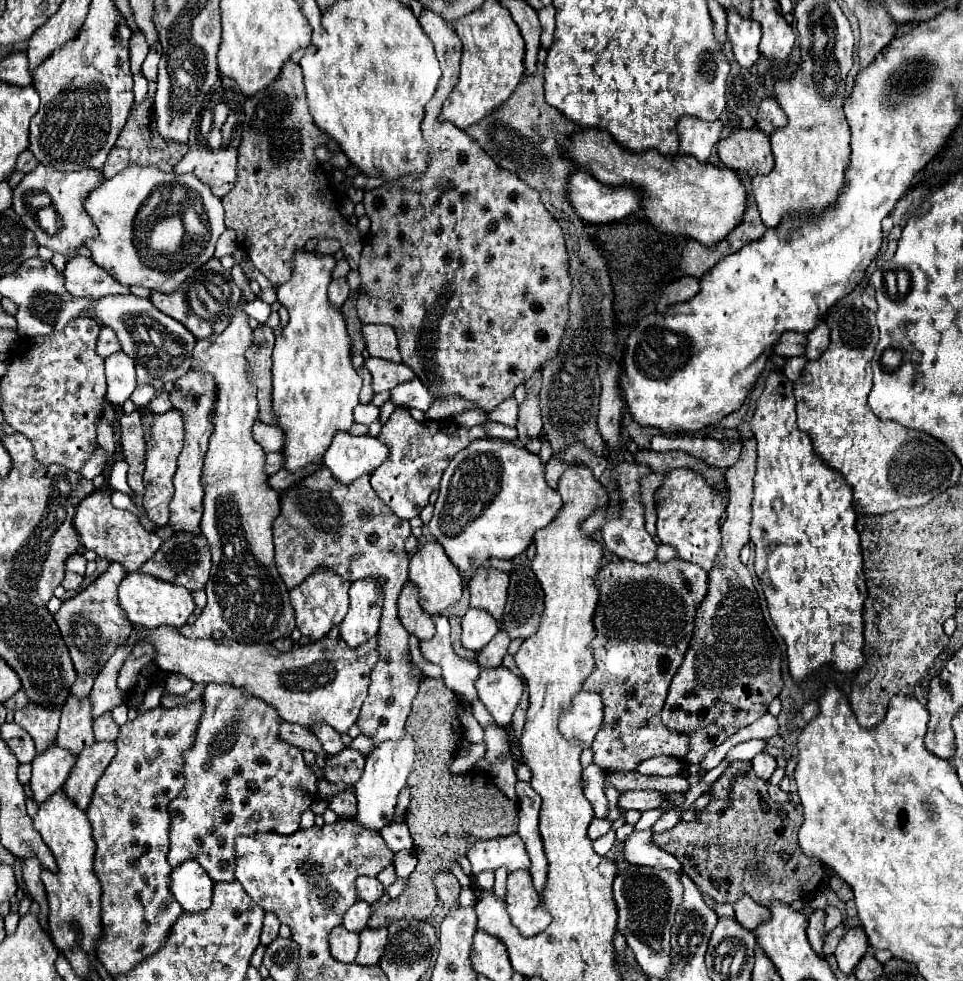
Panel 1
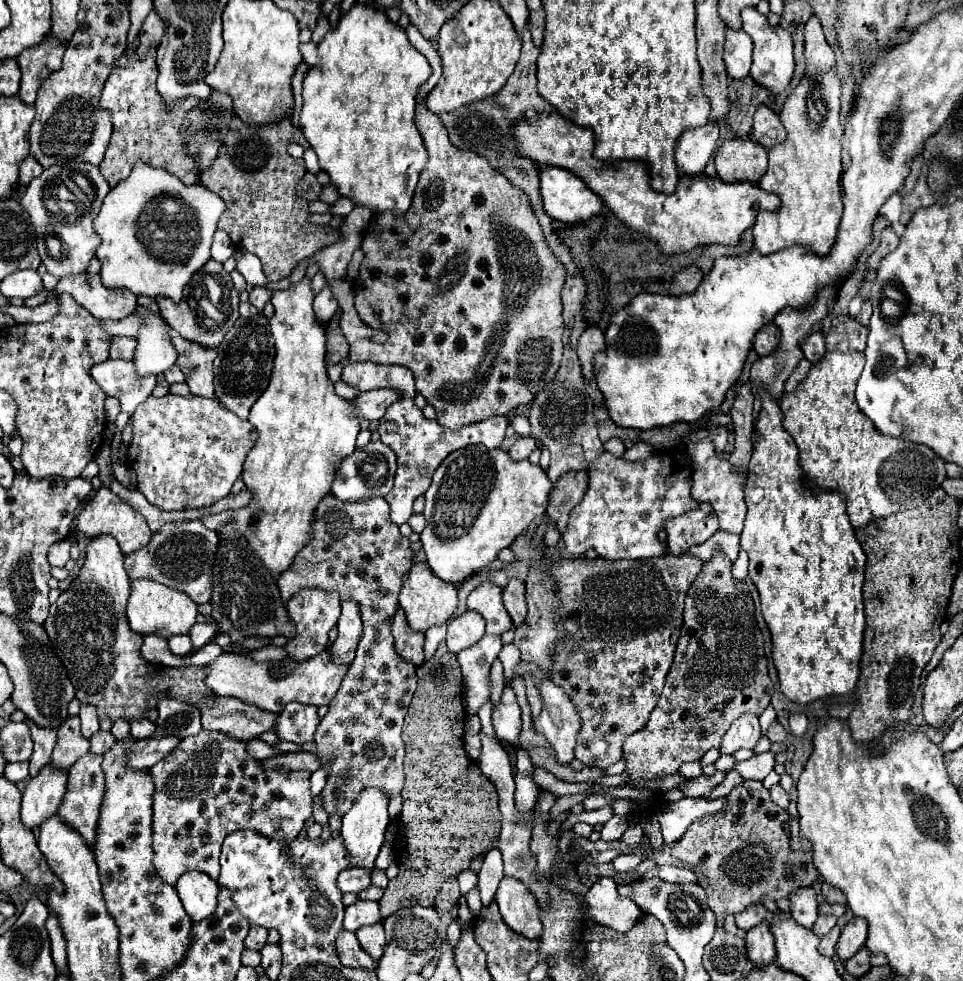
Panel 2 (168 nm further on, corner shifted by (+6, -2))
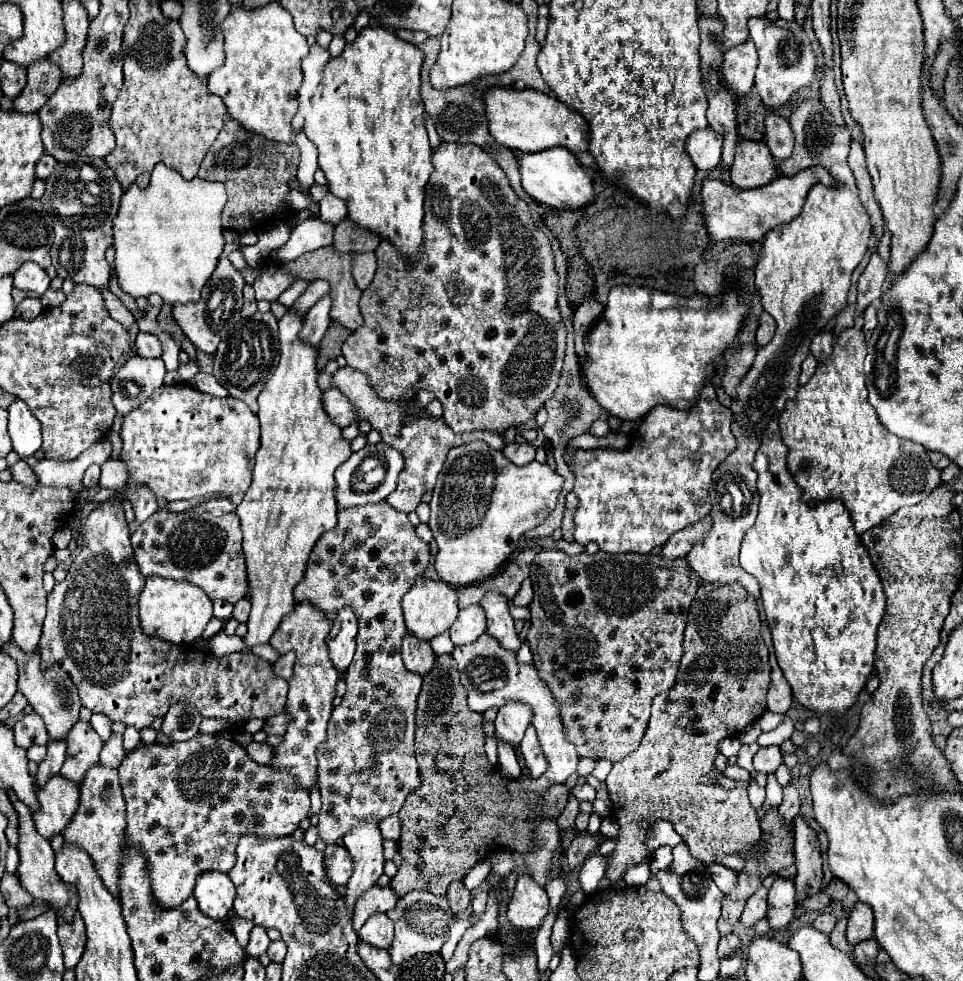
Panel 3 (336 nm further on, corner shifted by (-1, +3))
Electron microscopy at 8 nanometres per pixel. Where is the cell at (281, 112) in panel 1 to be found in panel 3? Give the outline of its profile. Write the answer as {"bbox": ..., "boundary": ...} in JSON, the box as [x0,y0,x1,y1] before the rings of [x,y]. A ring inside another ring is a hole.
{"bbox":[199,120,299,234],"boundary":[[[227,120],[217,140],[209,148],[201,162],[199,178],[223,182],[227,188],[227,204],[221,214],[223,228],[237,234],[257,232],[273,222],[283,222],[289,228],[297,224],[295,208],[289,204],[287,196],[291,192],[291,182],[297,180],[299,148],[297,144],[273,142],[261,134],[245,130],[239,122]]]}

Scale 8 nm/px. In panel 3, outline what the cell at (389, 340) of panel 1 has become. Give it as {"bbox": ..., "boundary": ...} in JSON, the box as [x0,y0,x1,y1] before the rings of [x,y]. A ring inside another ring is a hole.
{"bbox":[283,246,363,332],"boundary":[[[333,246],[327,248],[319,248],[313,252],[305,252],[301,254],[297,260],[287,262],[283,266],[285,270],[289,270],[291,274],[295,274],[297,278],[305,278],[305,280],[317,280],[323,278],[331,284],[331,298],[333,298],[333,308],[331,308],[331,318],[341,322],[347,330],[355,332],[359,326],[363,326],[363,316],[359,310],[359,300],[361,300],[361,290],[357,288],[353,276],[351,276],[351,254],[337,254],[333,250]]]}

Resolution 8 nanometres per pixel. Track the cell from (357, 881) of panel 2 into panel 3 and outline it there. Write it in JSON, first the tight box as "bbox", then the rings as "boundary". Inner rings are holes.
{"bbox":[325,844,353,886],"boundary":[[[329,844],[325,848],[325,868],[333,884],[345,886],[353,874],[353,862],[347,848],[341,844]]]}

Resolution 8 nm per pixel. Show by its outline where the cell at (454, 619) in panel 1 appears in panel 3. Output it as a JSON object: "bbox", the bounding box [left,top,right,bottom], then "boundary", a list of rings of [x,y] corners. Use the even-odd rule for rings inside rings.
{"bbox":[391,654,569,898],"boundary":[[[443,654],[443,656],[437,656],[435,660],[435,666],[423,676],[423,686],[421,686],[421,692],[419,692],[419,700],[417,700],[417,738],[415,738],[415,758],[419,762],[419,778],[421,778],[421,786],[415,788],[403,808],[399,810],[399,818],[403,822],[403,830],[401,830],[401,838],[399,838],[399,852],[403,856],[403,862],[395,874],[395,878],[391,878],[391,890],[401,898],[405,896],[407,892],[411,890],[427,890],[435,896],[445,896],[447,892],[447,886],[455,880],[463,880],[465,874],[481,860],[485,860],[487,856],[491,856],[493,852],[497,850],[503,850],[503,848],[511,848],[511,850],[517,850],[517,852],[527,852],[531,850],[533,846],[533,834],[531,834],[531,824],[535,820],[535,810],[541,810],[543,816],[549,816],[549,818],[557,818],[565,804],[567,804],[567,796],[569,796],[569,788],[563,784],[563,786],[551,786],[551,790],[547,790],[547,794],[527,794],[523,790],[519,790],[519,784],[515,782],[515,788],[511,786],[513,782],[511,780],[505,780],[499,772],[497,772],[497,766],[489,764],[487,756],[485,756],[485,750],[483,750],[483,742],[485,742],[485,734],[481,730],[481,724],[483,724],[483,714],[479,712],[473,712],[469,706],[467,706],[467,690],[463,688],[463,684],[459,682],[459,670],[457,670],[457,664],[453,660],[451,654]]]}

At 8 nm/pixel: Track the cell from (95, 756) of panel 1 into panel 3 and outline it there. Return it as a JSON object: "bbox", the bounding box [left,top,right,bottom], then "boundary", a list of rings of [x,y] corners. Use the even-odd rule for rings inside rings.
{"bbox":[61,764,125,896],"boundary":[[[101,764],[91,766],[91,770],[87,770],[81,782],[79,792],[81,792],[79,808],[61,834],[67,842],[75,842],[79,844],[79,848],[89,852],[101,880],[111,890],[111,894],[117,896],[121,840],[123,840],[123,830],[125,830],[125,798],[121,794],[121,782],[119,782],[117,770],[109,766],[101,766]]]}

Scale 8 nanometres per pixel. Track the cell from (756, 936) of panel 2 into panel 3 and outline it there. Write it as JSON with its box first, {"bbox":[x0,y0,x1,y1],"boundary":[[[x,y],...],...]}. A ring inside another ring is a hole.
{"bbox":[767,878,795,930],"boundary":[[[777,878],[767,898],[767,920],[771,930],[783,930],[795,918],[795,888],[793,880]]]}

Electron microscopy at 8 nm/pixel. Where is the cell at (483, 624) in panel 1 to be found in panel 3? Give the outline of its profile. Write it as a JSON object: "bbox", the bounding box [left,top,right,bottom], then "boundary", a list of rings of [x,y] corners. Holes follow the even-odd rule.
{"bbox":[449,606,487,646],"boundary":[[[469,606],[469,608],[463,608],[459,612],[457,620],[449,628],[449,634],[451,634],[451,640],[455,646],[463,646],[463,644],[477,640],[485,630],[487,630],[487,626],[485,626],[483,608],[481,606]]]}

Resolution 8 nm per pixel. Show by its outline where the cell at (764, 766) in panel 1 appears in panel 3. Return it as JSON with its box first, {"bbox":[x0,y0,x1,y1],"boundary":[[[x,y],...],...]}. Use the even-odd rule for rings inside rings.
{"bbox":[753,746,781,772],"boundary":[[[767,746],[759,748],[759,752],[753,758],[753,766],[757,772],[775,772],[781,764],[781,750],[779,746]]]}

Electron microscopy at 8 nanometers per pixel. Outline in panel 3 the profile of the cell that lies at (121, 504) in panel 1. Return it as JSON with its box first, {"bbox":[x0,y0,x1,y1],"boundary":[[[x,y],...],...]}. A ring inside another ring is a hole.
{"bbox":[237,308,351,646],"boundary":[[[289,308],[287,314],[279,320],[279,342],[281,342],[281,360],[279,360],[279,366],[275,370],[275,374],[271,376],[271,380],[265,384],[263,392],[259,394],[257,402],[259,402],[259,412],[257,412],[257,418],[261,422],[261,448],[257,450],[257,456],[255,456],[255,466],[253,466],[253,482],[249,486],[249,490],[245,492],[243,496],[243,502],[237,506],[237,516],[239,516],[239,528],[243,532],[243,552],[245,552],[245,564],[247,564],[247,576],[249,576],[249,586],[251,586],[251,614],[249,614],[249,622],[247,622],[247,636],[245,636],[245,642],[247,646],[255,646],[255,644],[265,644],[269,642],[269,638],[273,636],[273,632],[279,628],[283,616],[287,616],[293,606],[295,606],[295,600],[293,600],[293,588],[295,584],[303,578],[303,572],[305,572],[305,564],[307,564],[307,558],[309,558],[309,552],[311,548],[315,546],[317,538],[331,530],[337,522],[337,500],[335,500],[335,470],[339,464],[343,464],[349,456],[351,456],[351,442],[343,438],[343,428],[337,426],[335,422],[331,422],[331,418],[327,418],[329,414],[325,412],[323,408],[323,390],[319,388],[317,384],[317,378],[319,378],[319,370],[315,366],[317,362],[317,348],[315,346],[309,346],[305,344],[301,338],[299,338],[299,332],[303,328],[303,322],[305,322],[305,316],[303,314],[297,314],[295,308]]]}

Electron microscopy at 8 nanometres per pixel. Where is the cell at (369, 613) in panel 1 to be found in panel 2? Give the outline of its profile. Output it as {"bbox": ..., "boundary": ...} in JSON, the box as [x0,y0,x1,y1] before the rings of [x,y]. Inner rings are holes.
{"bbox":[330,601,362,665],"boundary":[[[344,601],[342,603],[342,615],[338,619],[338,637],[330,645],[330,655],[336,665],[350,665],[356,653],[356,645],[360,641],[362,633],[362,617],[358,603]]]}

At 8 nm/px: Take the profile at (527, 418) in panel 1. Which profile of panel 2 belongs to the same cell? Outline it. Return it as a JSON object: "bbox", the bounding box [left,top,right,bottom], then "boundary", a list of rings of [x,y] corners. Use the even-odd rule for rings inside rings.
{"bbox":[508,435,536,461],"boundary":[[[528,435],[528,437],[518,437],[518,441],[510,447],[508,455],[510,455],[514,461],[522,461],[522,459],[528,459],[534,449],[536,449],[536,441],[534,441],[532,435]]]}

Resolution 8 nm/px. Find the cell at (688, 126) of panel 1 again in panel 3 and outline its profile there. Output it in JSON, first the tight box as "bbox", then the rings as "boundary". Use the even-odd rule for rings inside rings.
{"bbox":[685,128,723,172],"boundary":[[[711,128],[693,132],[685,142],[685,150],[689,158],[693,160],[695,168],[705,170],[705,172],[715,170],[719,166],[721,148],[723,148],[723,136]]]}

